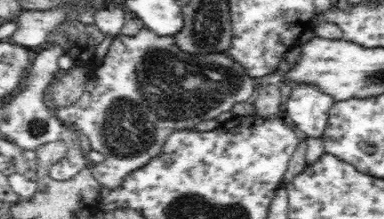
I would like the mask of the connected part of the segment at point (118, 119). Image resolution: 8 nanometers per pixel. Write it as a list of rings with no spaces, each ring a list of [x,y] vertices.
[[[147,27],[139,30],[135,36],[116,36],[108,47],[108,51],[102,60],[102,65],[89,75],[85,86],[85,92],[81,95],[81,98],[70,107],[61,107],[54,110],[54,114],[57,118],[60,118],[65,123],[75,124],[78,130],[87,136],[90,141],[91,150],[96,150],[104,155],[104,161],[89,165],[93,177],[101,184],[103,190],[119,187],[122,183],[122,179],[125,179],[129,172],[133,172],[133,170],[145,166],[153,156],[157,156],[169,134],[173,134],[173,132],[178,130],[194,129],[200,122],[216,119],[217,116],[223,114],[223,112],[232,112],[235,110],[235,106],[238,103],[245,102],[250,96],[253,96],[251,92],[251,79],[241,64],[233,62],[233,59],[229,58],[227,54],[217,54],[217,52],[213,52],[211,58],[203,58],[203,60],[201,60],[201,58],[203,58],[203,54],[193,54],[193,56],[191,56],[188,52],[181,52],[174,37],[159,36]]]

